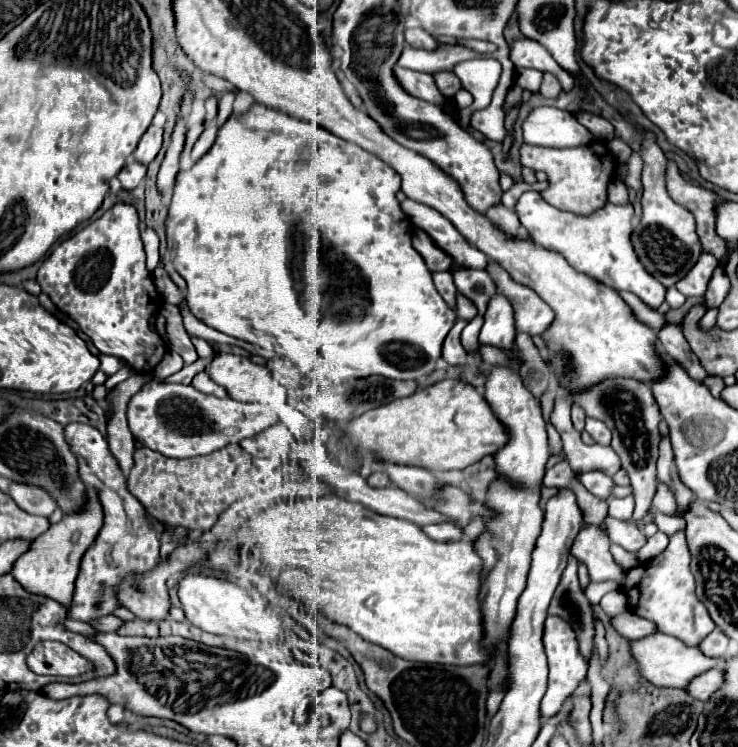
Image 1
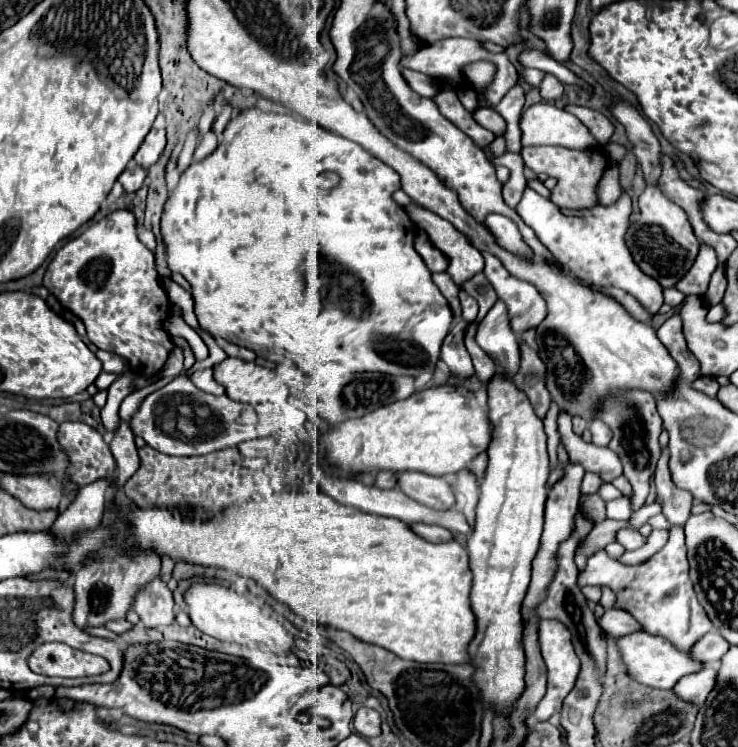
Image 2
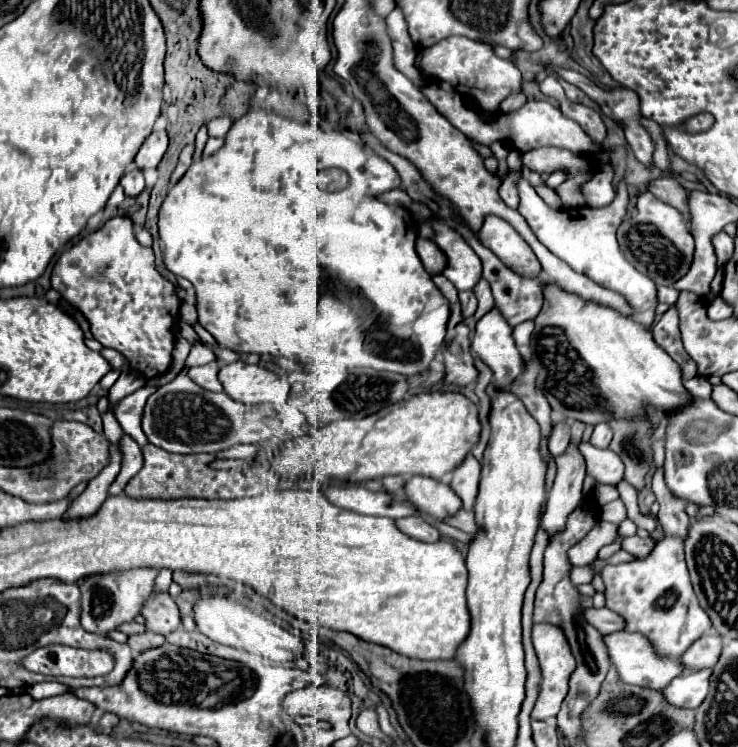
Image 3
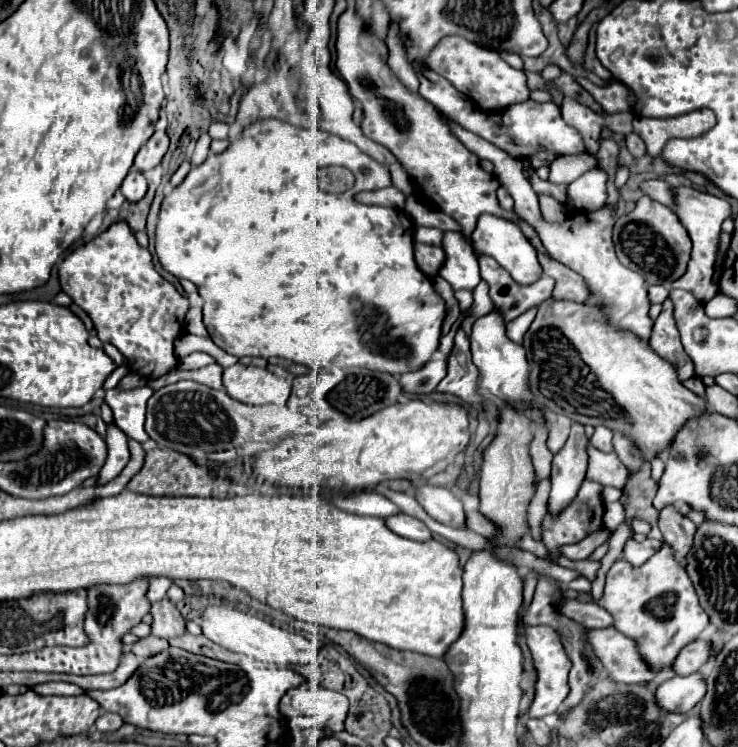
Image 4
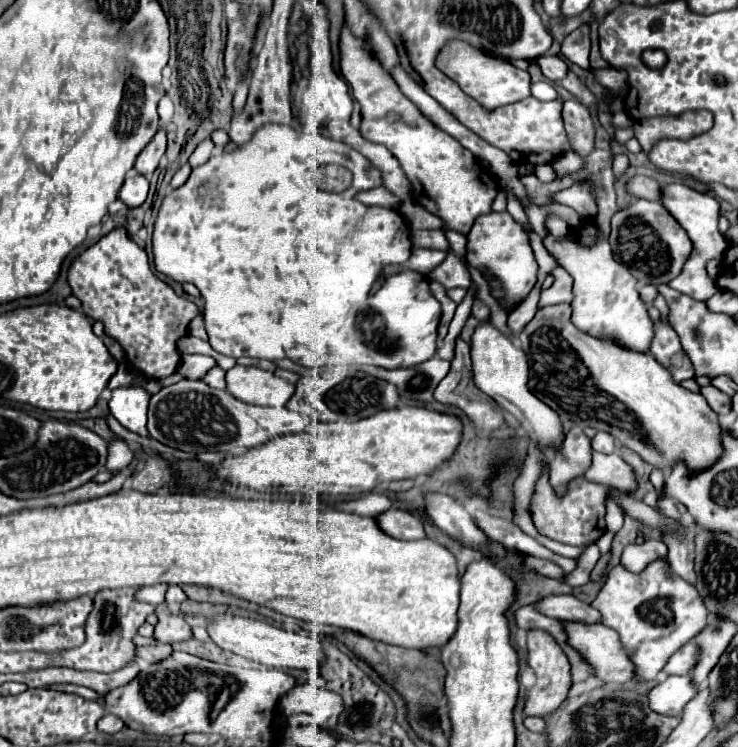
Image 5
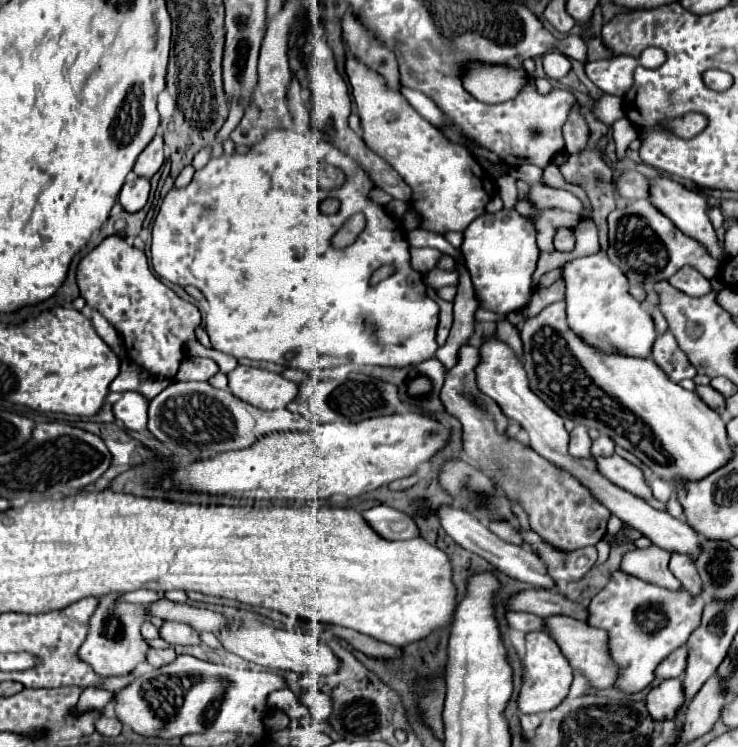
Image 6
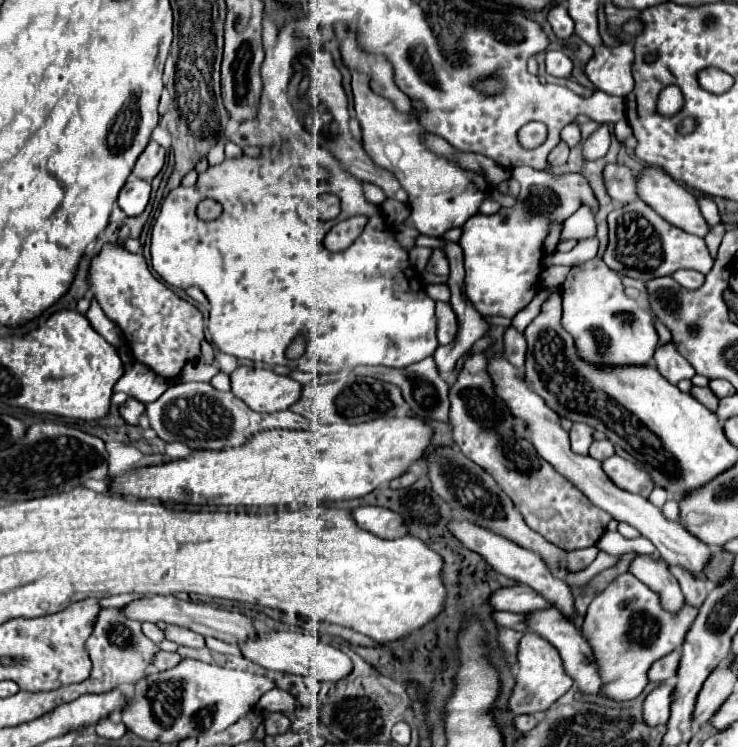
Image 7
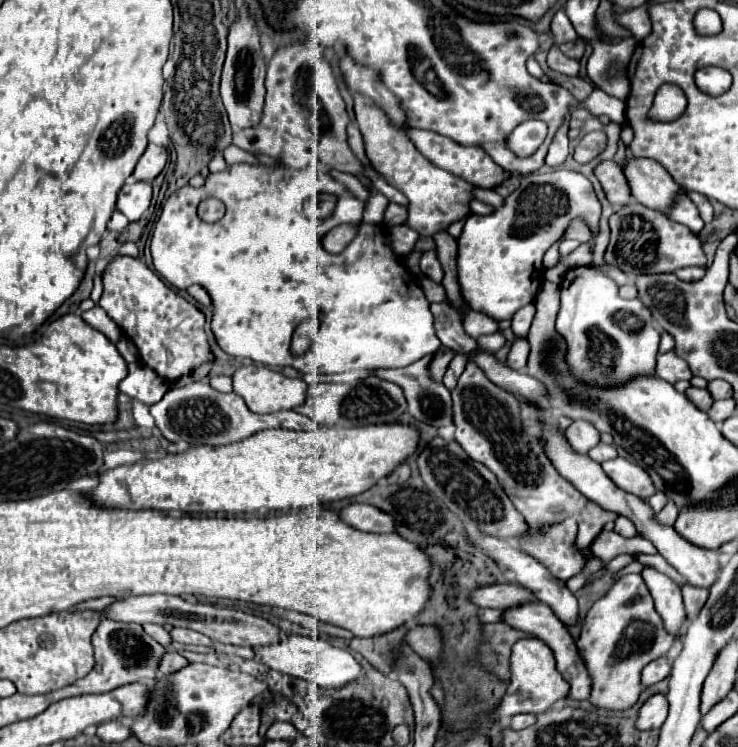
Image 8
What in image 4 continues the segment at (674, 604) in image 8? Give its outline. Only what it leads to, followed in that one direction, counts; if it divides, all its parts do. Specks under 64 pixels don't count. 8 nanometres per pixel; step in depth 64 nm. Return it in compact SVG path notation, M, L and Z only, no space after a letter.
M646 538L642 542L636 542L636 540L628 540L624 544L624 560L630 562L632 566L640 566L644 564L648 558L652 558L652 554L656 554L656 550L660 550L662 542L660 540L652 540L652 538Z

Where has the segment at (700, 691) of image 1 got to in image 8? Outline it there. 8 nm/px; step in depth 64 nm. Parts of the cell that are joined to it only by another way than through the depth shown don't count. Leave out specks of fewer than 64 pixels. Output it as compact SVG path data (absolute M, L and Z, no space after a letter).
M654 694L644 702L640 708L636 728L638 730L658 730L664 724L664 718L668 716L668 702L662 694Z

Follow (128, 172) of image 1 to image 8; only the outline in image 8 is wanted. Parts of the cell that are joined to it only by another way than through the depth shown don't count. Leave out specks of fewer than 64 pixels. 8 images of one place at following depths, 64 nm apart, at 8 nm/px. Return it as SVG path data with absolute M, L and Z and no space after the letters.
M130 180L122 186L120 194L118 194L118 204L116 208L130 220L136 222L140 220L140 216L150 208L150 200L152 200L152 186L148 182L136 182Z

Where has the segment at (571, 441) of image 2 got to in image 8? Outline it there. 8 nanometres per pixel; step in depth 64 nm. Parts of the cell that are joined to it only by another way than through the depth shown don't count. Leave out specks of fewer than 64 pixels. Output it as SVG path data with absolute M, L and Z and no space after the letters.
M626 458L602 462L602 468L618 488L622 488L630 494L636 494L640 498L650 498L656 492L648 474L634 462L628 462Z

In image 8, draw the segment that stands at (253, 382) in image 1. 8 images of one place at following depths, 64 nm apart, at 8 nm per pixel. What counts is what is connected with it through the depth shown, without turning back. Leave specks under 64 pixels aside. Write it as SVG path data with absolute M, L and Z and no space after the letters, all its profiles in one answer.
M242 366L232 376L234 392L244 398L252 412L280 412L280 410L294 410L302 406L308 398L310 386L302 378L286 378L280 372L268 370L266 366Z

